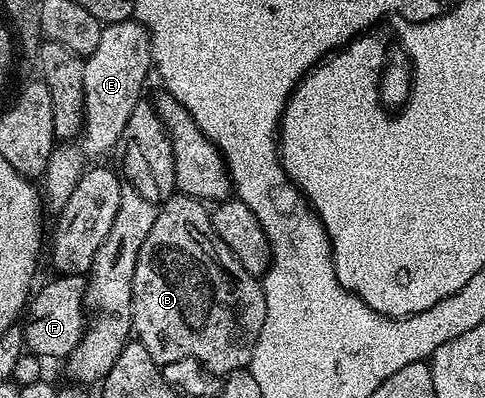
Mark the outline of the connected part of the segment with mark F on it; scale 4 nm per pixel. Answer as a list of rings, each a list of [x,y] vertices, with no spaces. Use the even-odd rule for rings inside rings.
[[[58,275],[51,283],[33,292],[24,311],[24,322],[21,324],[22,341],[29,354],[43,360],[65,360],[76,349],[82,340],[88,322],[86,310],[86,279],[80,275]]]

